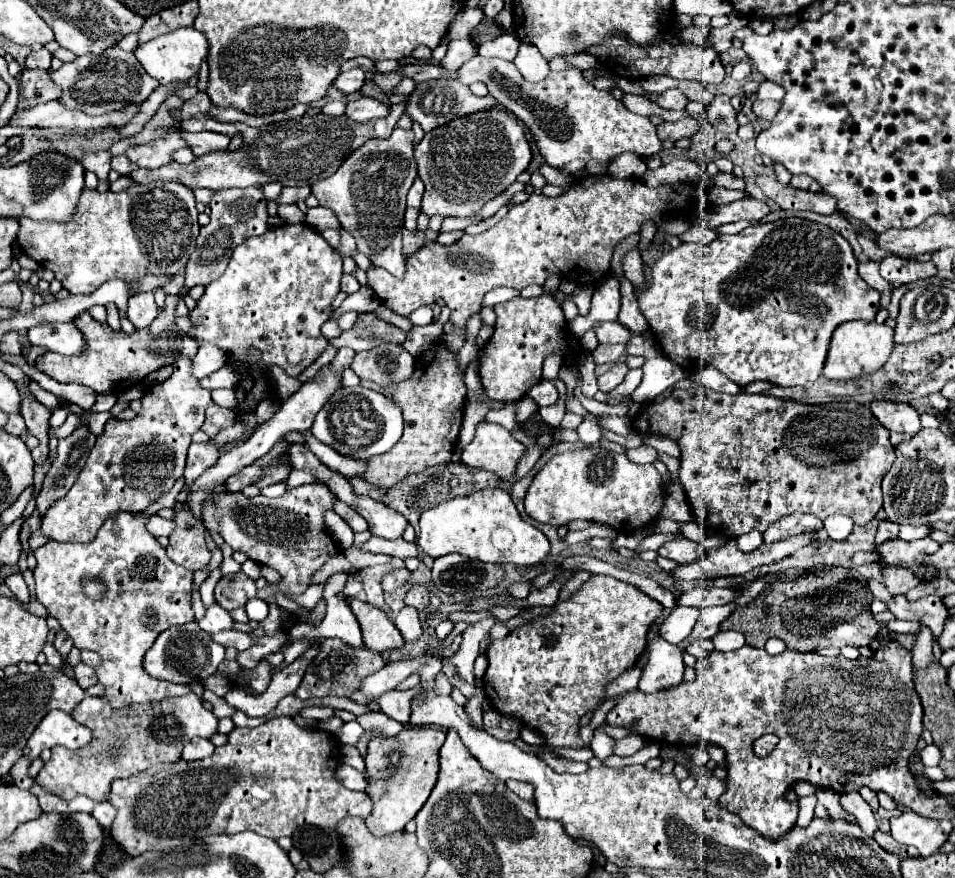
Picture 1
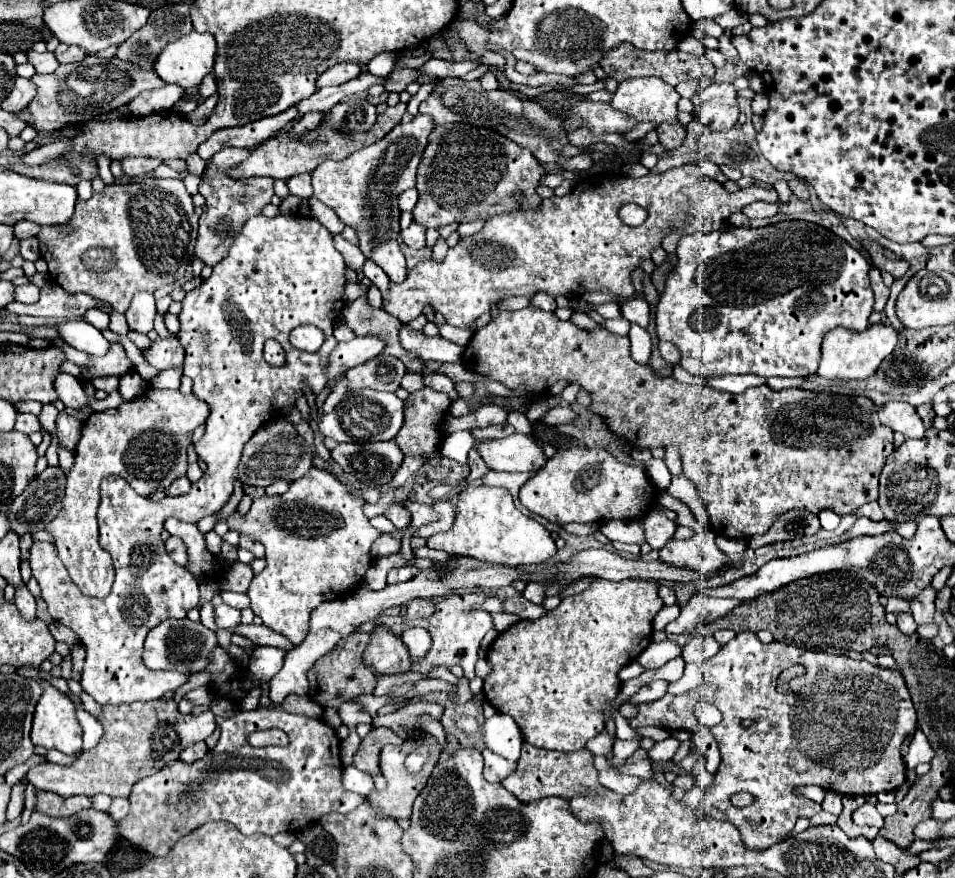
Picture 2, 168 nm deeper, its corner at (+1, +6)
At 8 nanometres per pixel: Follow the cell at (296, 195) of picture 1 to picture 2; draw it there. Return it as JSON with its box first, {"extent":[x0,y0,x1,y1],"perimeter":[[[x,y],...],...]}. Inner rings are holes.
{"extent":[286,173,312,199],"perimeter":[[[302,173],[302,175],[294,175],[286,181],[288,189],[292,195],[310,199],[312,197],[312,185],[310,185],[310,173]]]}

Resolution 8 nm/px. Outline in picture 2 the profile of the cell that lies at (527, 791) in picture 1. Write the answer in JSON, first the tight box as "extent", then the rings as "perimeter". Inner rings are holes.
{"extent":[502,742,604,803],"perimeter":[[[524,742],[520,759],[518,759],[518,767],[516,771],[506,777],[502,781],[502,785],[514,793],[522,803],[530,803],[530,801],[538,801],[550,795],[562,797],[562,799],[572,799],[574,795],[592,795],[592,793],[600,793],[604,791],[604,785],[600,785],[598,781],[598,771],[594,767],[594,755],[588,749],[580,749],[580,751],[546,751],[546,749],[538,749],[529,743]]]}

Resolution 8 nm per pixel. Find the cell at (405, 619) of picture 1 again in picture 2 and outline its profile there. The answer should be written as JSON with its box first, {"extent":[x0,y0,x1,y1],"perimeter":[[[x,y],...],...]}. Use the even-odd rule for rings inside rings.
{"extent":[402,627,432,661],"perimeter":[[[416,627],[416,629],[406,629],[404,635],[402,635],[402,641],[404,641],[404,645],[408,647],[408,653],[410,653],[412,661],[422,659],[422,657],[430,651],[430,647],[432,647],[430,633],[428,633],[426,629],[420,629],[420,627]]]}

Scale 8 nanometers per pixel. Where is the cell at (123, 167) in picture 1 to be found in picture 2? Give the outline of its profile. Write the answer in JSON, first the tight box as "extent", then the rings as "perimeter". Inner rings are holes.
{"extent":[122,157,162,177],"perimeter":[[[130,157],[122,161],[122,169],[126,175],[136,177],[136,175],[144,175],[154,171],[162,161],[160,159],[142,159],[142,157]]]}

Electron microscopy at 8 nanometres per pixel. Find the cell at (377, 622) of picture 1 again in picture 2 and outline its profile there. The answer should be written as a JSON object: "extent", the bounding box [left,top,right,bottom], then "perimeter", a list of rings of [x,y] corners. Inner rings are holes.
{"extent":[364,625,412,677],"perimeter":[[[384,625],[374,629],[372,641],[364,651],[364,663],[374,671],[376,677],[406,673],[412,665],[406,645]]]}

